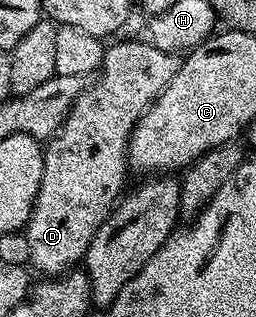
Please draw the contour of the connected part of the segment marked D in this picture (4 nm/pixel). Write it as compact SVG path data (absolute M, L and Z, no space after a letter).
M150 40L144 42L119 42L116 46L108 45L103 51L103 65L101 73L94 79L95 83L88 85L81 92L81 96L77 96L77 100L72 104L71 111L67 113L67 119L61 124L61 128L56 132L54 138L46 143L43 151L43 159L45 160L45 172L41 176L41 184L37 192L37 200L33 204L33 212L29 216L25 227L25 235L29 242L30 265L40 270L43 276L62 276L78 267L80 263L87 257L87 249L93 240L93 236L97 232L97 228L101 228L101 224L105 224L105 220L111 215L115 209L121 195L124 193L125 185L123 181L129 175L129 163L127 160L127 141L131 139L133 128L137 124L137 120L141 120L141 116L155 103L155 98L169 84L169 80L173 80L173 76L179 70L180 59L174 53L162 51L157 48Z

